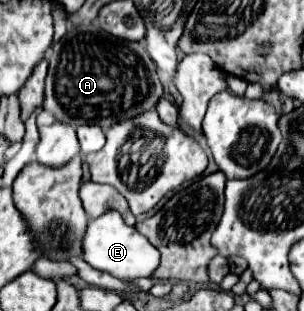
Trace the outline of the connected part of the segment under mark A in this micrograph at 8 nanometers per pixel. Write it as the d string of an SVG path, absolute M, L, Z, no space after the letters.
M81 23L69 29L57 43L51 45L47 61L49 61L49 73L45 79L43 107L63 123L75 127L99 125L101 129L109 129L113 123L135 119L137 115L155 109L157 101L163 97L163 83L159 81L157 67L143 49L143 45L139 41L125 41L115 35L109 35L95 23Z

